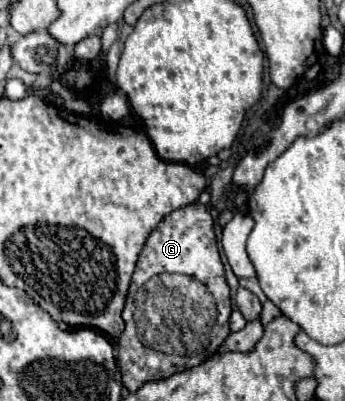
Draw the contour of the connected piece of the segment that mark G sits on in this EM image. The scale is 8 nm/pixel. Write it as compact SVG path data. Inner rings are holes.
M191 204L191 206L185 206L185 208L171 212L159 224L159 228L149 236L149 240L139 256L137 270L133 274L129 298L139 290L139 286L143 286L147 280L151 280L153 276L163 274L163 272L195 276L199 282L203 282L207 286L209 292L213 292L219 314L227 314L227 316L231 314L229 288L227 288L225 278L223 278L223 264L221 264L221 258L217 252L213 220L203 204Z

